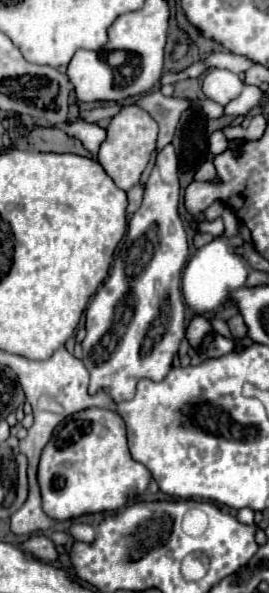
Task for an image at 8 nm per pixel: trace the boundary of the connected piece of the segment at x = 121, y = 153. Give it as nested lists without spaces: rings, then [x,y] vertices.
[[[127,105],[121,113],[117,113],[111,119],[111,123],[107,127],[107,139],[101,145],[99,163],[119,189],[129,191],[133,185],[139,183],[139,177],[141,177],[145,165],[149,163],[155,143],[157,143],[157,123],[153,121],[153,117],[147,111],[139,109],[137,105]]]

